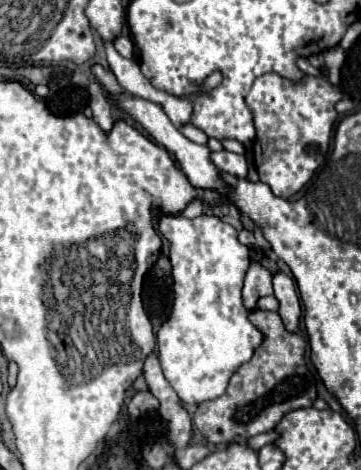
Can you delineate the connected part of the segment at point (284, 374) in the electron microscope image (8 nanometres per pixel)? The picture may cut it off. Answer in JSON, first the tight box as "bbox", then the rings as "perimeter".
{"bbox":[193,310,317,444],"perimeter":[[[253,310],[249,318],[265,334],[265,342],[257,348],[253,360],[241,366],[231,378],[227,392],[215,400],[199,404],[193,414],[193,424],[211,444],[229,442],[235,436],[251,438],[261,432],[269,432],[285,414],[297,408],[309,408],[317,398],[317,386],[311,382],[305,362],[305,338],[289,334],[277,312]]]}

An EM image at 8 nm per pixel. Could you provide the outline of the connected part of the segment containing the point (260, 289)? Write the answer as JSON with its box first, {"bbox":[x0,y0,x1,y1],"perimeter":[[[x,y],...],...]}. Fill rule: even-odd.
{"bbox":[243,262,273,310],"perimeter":[[[259,262],[251,263],[243,288],[243,304],[247,309],[253,310],[259,297],[273,294],[272,278],[271,272]]]}

